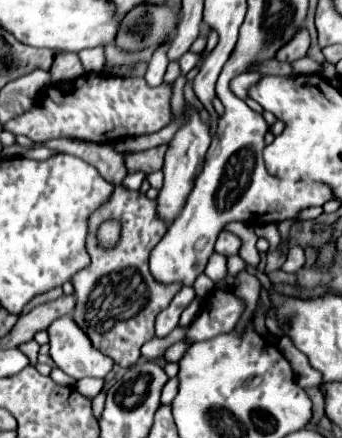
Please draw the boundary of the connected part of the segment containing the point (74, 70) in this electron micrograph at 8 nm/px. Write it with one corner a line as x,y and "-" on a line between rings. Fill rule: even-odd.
55,54
53,66
51,66
51,80
57,82
69,82
85,74
85,68
77,54

